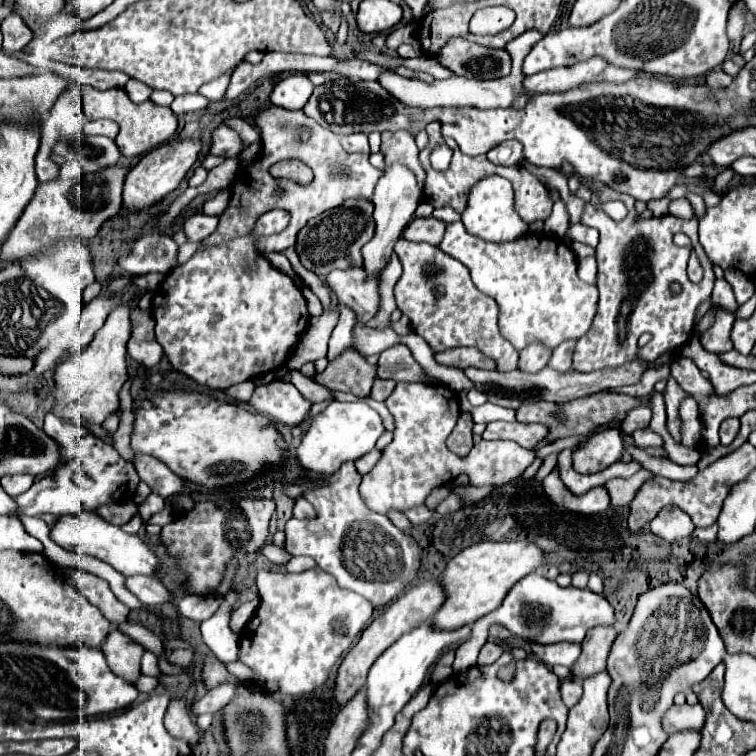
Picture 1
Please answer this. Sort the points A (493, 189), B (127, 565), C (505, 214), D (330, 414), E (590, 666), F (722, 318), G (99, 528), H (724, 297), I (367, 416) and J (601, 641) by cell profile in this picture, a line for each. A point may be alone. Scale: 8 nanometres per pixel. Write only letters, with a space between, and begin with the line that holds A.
A C
B G
D I
E J
F
H

